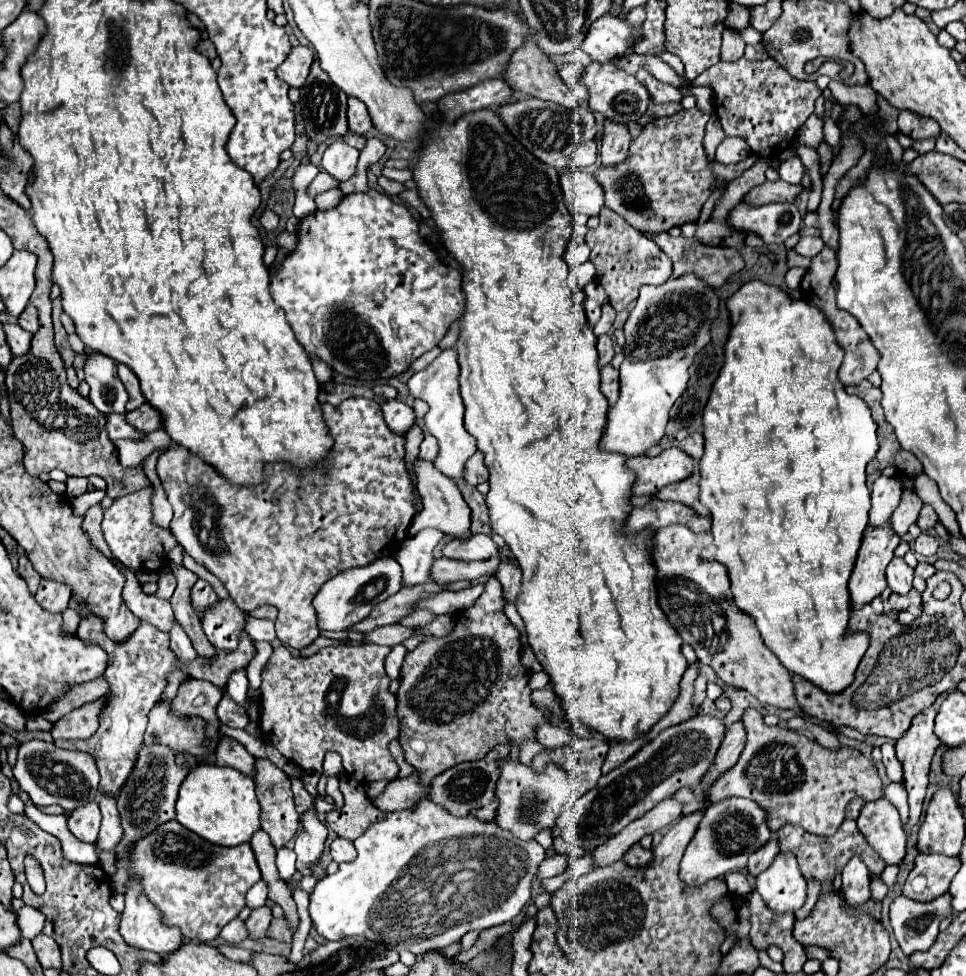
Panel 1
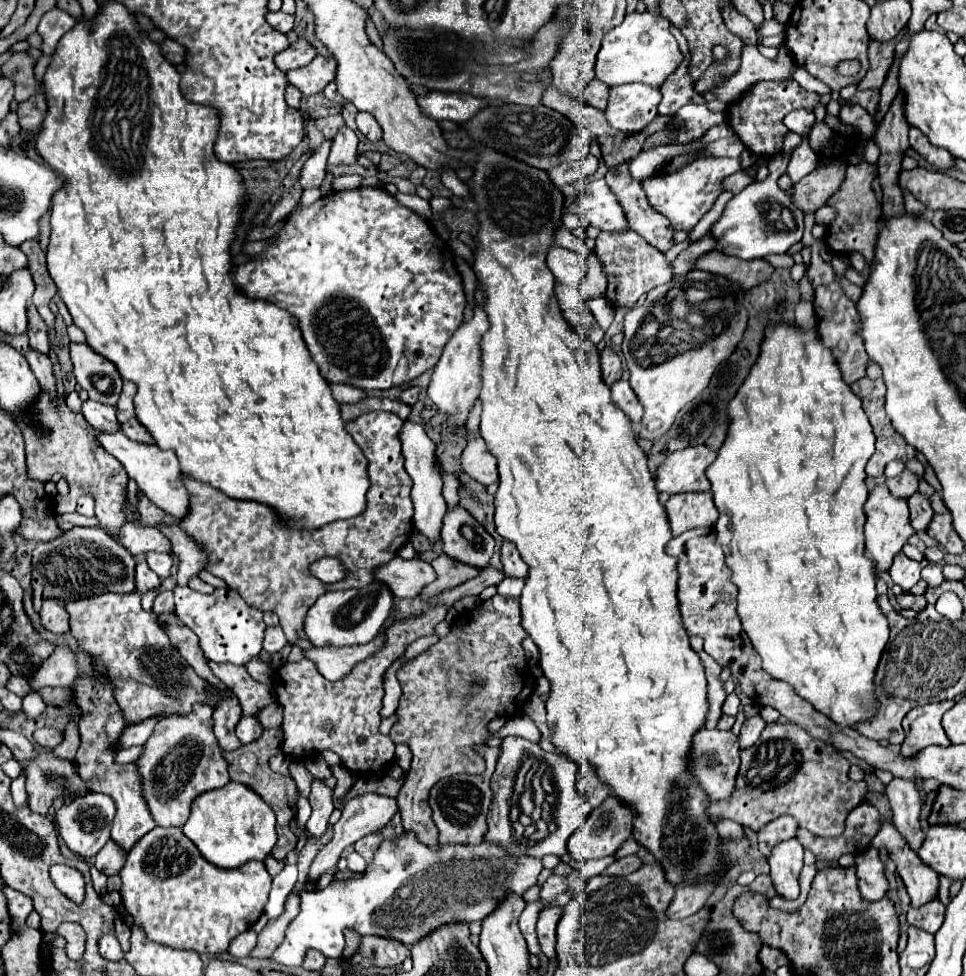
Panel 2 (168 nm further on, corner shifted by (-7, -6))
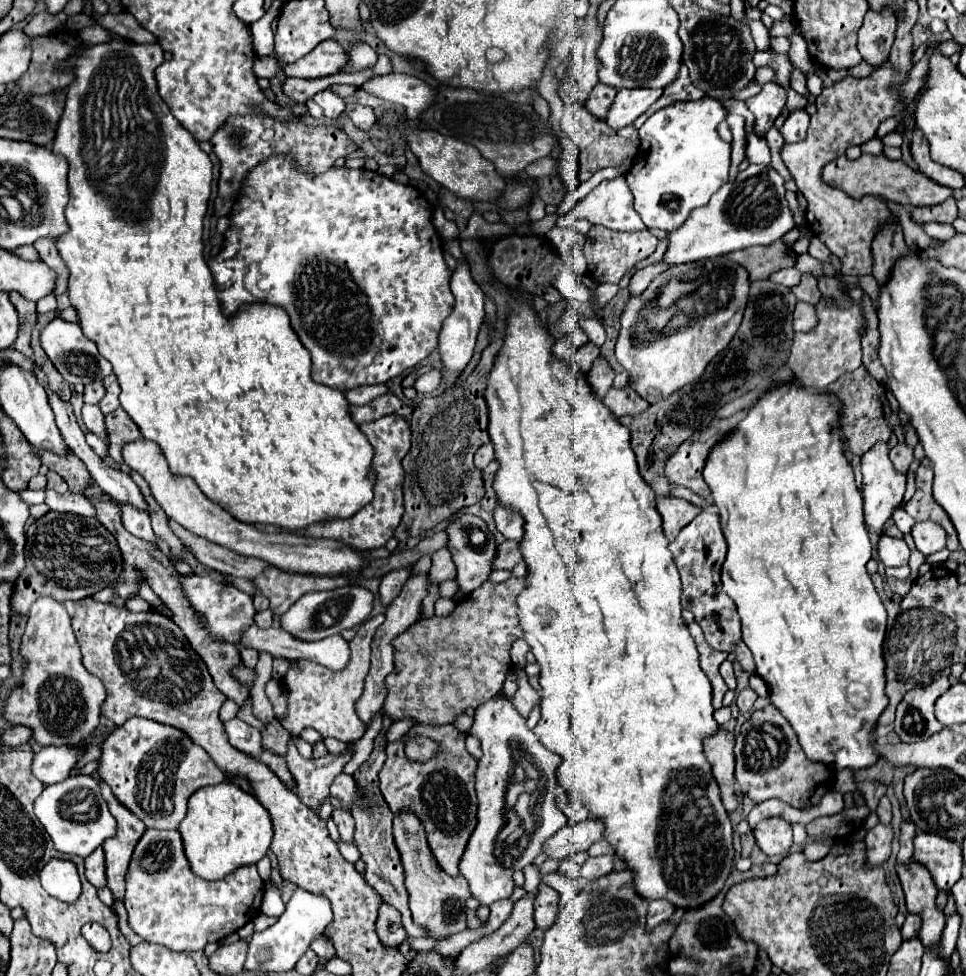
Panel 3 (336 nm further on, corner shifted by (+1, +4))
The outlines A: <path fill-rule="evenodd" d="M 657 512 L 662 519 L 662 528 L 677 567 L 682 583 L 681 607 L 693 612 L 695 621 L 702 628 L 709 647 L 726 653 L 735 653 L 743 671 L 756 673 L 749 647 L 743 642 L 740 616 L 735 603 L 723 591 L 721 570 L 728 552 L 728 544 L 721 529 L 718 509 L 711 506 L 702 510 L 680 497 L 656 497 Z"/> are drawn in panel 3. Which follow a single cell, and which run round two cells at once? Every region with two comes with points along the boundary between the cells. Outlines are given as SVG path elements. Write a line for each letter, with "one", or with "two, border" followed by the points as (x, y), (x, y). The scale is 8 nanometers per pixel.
A: two, border (702, 510), (675, 536), (671, 543)

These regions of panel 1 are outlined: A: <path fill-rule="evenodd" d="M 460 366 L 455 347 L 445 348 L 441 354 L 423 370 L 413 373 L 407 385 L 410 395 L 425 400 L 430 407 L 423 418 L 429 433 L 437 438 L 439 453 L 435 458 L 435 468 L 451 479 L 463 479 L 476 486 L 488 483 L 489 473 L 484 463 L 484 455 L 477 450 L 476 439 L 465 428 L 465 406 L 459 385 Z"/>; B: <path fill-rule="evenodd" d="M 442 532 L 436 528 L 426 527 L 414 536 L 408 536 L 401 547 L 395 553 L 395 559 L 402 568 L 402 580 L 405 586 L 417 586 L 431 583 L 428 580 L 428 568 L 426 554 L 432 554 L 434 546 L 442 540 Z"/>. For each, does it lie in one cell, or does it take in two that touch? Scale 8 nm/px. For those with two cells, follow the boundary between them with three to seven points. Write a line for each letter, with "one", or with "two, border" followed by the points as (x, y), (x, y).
A: two, border (476, 448), (465, 461), (463, 478)
B: one

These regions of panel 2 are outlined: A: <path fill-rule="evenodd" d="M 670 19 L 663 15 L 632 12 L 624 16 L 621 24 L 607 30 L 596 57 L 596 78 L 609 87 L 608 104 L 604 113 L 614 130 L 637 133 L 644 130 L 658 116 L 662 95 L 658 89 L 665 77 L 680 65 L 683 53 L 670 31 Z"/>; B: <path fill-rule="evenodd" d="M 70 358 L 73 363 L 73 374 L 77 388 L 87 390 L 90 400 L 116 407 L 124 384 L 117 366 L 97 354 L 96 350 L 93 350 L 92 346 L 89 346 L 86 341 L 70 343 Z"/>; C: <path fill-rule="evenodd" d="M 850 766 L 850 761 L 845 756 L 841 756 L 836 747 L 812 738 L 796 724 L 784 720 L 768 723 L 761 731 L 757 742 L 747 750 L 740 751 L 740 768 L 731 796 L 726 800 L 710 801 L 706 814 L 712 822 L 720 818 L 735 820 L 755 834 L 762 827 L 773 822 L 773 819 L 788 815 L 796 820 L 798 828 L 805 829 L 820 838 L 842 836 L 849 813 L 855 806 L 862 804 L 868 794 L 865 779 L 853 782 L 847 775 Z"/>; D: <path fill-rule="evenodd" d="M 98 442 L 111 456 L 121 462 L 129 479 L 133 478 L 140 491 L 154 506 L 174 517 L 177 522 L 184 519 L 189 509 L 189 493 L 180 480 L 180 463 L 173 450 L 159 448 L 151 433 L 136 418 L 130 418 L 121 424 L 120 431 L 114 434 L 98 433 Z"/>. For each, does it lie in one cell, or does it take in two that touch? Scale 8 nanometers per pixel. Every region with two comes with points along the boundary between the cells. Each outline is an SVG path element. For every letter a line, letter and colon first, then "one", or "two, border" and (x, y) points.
A: two, border (609, 87), (621, 83), (640, 82), (657, 89)
B: one
C: one
D: two, border (119, 431), (134, 441), (154, 444)

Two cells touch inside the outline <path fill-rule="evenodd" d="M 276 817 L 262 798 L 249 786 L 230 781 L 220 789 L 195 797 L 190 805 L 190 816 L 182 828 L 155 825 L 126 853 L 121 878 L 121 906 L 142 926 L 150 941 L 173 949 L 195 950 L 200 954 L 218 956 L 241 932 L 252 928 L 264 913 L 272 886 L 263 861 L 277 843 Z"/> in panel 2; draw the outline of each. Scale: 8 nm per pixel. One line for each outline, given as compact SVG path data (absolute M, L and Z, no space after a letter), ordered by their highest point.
M230 781L220 789L195 797L190 816L182 826L184 834L198 848L205 861L220 869L238 869L245 862L264 861L277 843L276 817L249 786Z
M155 825L148 834L140 838L126 853L126 860L119 875L121 878L121 906L134 919L134 925L142 926L150 941L173 949L195 950L200 954L218 956L241 932L252 928L264 913L268 894L272 886L263 861L249 861L238 869L220 869L205 861L198 848L187 838L182 828Z

